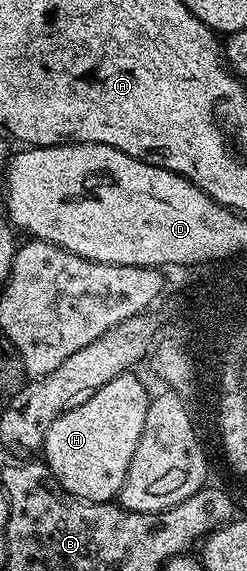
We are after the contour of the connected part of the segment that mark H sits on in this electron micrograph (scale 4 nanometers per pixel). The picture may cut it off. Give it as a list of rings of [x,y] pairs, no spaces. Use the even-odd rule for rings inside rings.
[[[129,371],[110,379],[82,407],[74,407],[74,411],[66,411],[66,415],[54,419],[44,440],[42,460],[70,495],[84,501],[109,503],[119,498],[130,471],[130,459],[134,459],[134,447],[142,439],[150,400],[150,392],[136,375]]]

